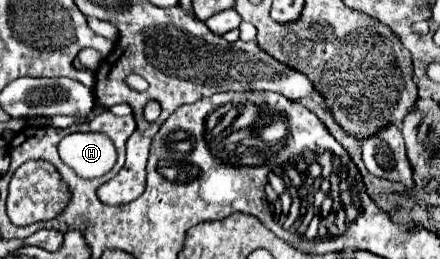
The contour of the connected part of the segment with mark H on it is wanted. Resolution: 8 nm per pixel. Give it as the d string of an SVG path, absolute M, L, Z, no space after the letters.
M72 133L60 141L58 152L66 165L86 179L108 173L116 163L116 147L106 133Z

